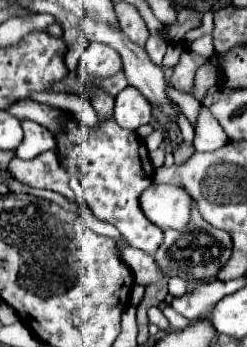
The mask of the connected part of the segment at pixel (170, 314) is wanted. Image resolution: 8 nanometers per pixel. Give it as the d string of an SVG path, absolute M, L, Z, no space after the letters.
M166 309L164 313L166 313L168 321L172 323L172 329L174 329L174 331L180 331L180 329L184 329L184 327L188 327L188 325L190 325L190 321L188 321L188 319L180 317L180 315L178 315L178 313L174 313L172 309Z

